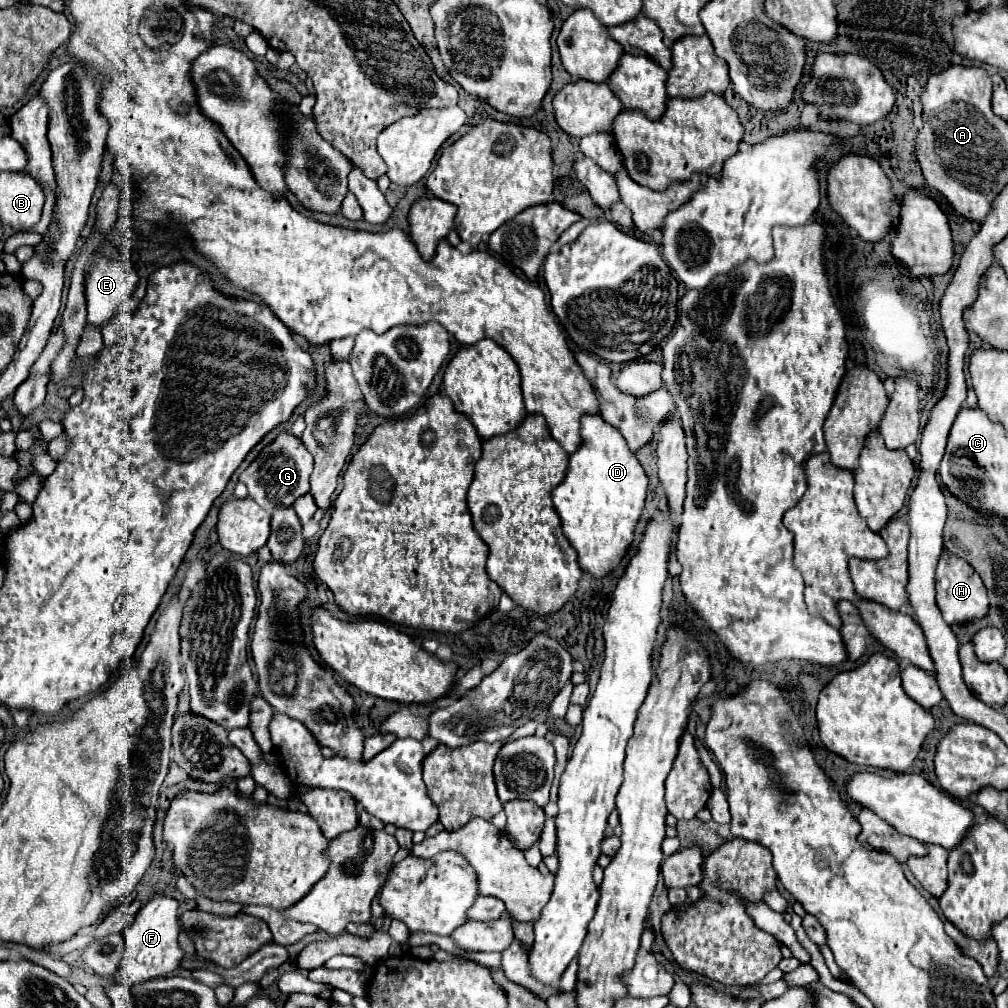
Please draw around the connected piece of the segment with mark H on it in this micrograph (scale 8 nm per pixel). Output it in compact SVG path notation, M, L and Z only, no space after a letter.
M944 551L938 559L936 567L936 603L948 623L966 623L974 619L982 619L988 613L988 595L982 579L974 571L974 567L958 555L950 555Z

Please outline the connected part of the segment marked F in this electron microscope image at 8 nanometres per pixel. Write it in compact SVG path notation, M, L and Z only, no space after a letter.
M152 893L146 905L138 911L136 919L128 925L123 937L128 949L126 957L122 961L122 967L116 975L120 985L136 985L154 977L166 977L172 971L180 967L180 961L184 957L178 935L182 927L178 921L178 901L174 897L166 897L162 893Z

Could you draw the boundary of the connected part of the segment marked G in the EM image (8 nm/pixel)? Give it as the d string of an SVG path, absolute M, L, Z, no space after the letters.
M282 431L270 445L266 445L258 457L240 473L240 481L248 487L250 497L266 511L272 511L280 505L292 505L302 493L310 489L310 473L312 473L312 455L302 445L298 437L288 431Z

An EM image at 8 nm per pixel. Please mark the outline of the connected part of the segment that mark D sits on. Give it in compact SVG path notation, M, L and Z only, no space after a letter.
M586 413L580 419L580 437L582 443L578 449L570 455L570 465L564 481L552 491L554 507L562 519L562 529L572 547L578 551L578 563L582 569L590 571L596 577L606 575L612 571L624 553L628 551L632 539L634 539L634 527L640 519L644 501L646 501L646 489L648 489L648 477L644 473L644 467L636 459L634 453L630 453L626 439L622 439L622 433L614 429L614 425L606 423L600 413Z

